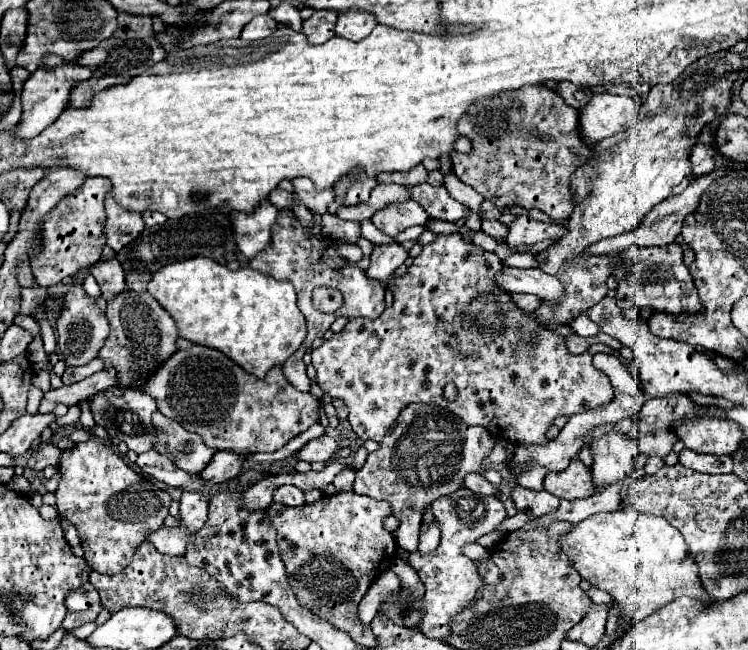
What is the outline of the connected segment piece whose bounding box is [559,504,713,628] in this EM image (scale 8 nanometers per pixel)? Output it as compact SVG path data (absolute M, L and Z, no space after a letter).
M629 504L613 512L589 516L575 524L559 544L581 578L613 596L625 618L625 628L679 596L689 596L705 604L713 600L701 588L697 564L691 560L679 530L661 516L641 514Z

